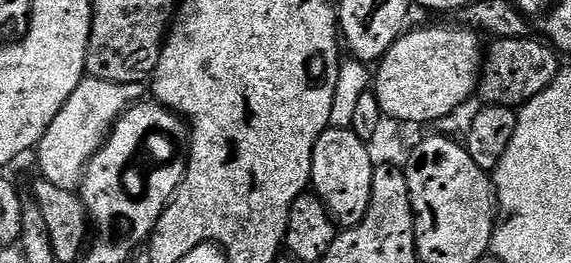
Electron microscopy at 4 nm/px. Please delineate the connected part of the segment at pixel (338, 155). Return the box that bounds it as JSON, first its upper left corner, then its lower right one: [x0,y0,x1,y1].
[311,129,375,229]

